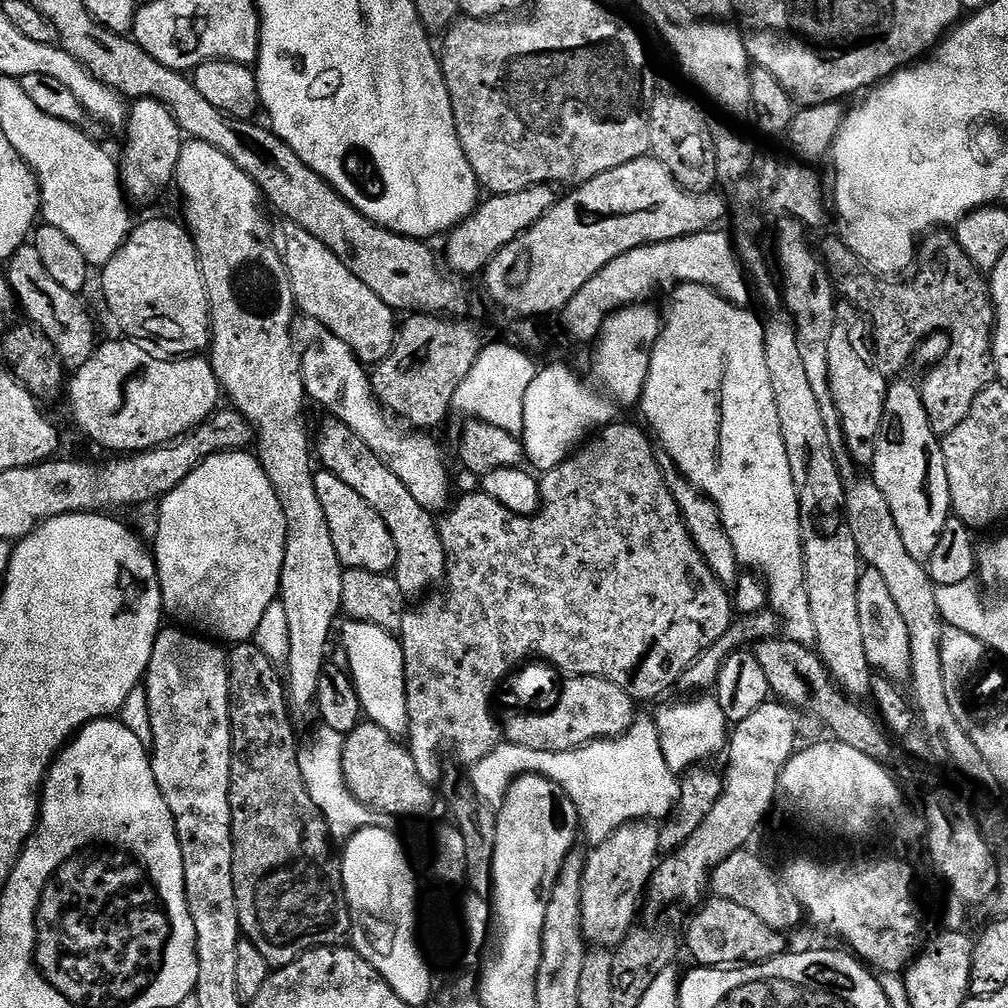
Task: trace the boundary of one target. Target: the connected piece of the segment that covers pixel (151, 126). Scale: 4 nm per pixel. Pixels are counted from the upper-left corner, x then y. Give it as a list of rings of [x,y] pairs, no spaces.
[[[157,100],[131,101],[126,121],[127,132],[124,153],[118,156],[120,185],[129,201],[148,200],[175,181],[178,154],[186,137],[171,110]]]

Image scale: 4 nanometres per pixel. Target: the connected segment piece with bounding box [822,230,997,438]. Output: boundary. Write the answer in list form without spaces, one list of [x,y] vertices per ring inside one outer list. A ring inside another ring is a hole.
[[[936,230],[923,237],[922,243],[918,248],[918,267],[915,269],[915,272],[917,272],[916,277],[912,280],[912,284],[896,284],[900,282],[889,282],[887,279],[881,278],[879,275],[866,270],[865,265],[861,264],[860,259],[854,254],[854,250],[850,250],[850,246],[846,246],[843,240],[839,238],[833,238],[833,240],[825,242],[824,252],[822,248],[822,263],[824,267],[827,268],[829,276],[832,278],[835,291],[839,293],[847,303],[857,305],[862,309],[863,315],[866,317],[870,325],[870,340],[874,345],[876,365],[879,366],[880,373],[884,376],[889,378],[899,377],[901,373],[903,373],[900,371],[907,366],[908,360],[910,364],[910,361],[916,355],[917,348],[919,348],[920,344],[927,336],[932,336],[936,332],[944,332],[945,335],[948,336],[950,350],[948,351],[947,361],[931,365],[931,367],[927,369],[928,377],[925,378],[924,384],[921,383],[919,385],[920,397],[926,406],[926,414],[930,418],[930,426],[934,430],[934,434],[941,438],[948,436],[956,426],[961,425],[966,418],[966,414],[970,414],[970,406],[974,406],[976,393],[979,392],[980,389],[988,387],[989,384],[993,383],[993,381],[997,379],[996,369],[992,359],[992,330],[996,322],[996,307],[992,305],[992,290],[989,281],[986,279],[985,273],[979,272],[979,270],[974,266],[974,262],[970,262],[970,258],[966,258],[962,246],[958,246],[955,235],[948,230]]]

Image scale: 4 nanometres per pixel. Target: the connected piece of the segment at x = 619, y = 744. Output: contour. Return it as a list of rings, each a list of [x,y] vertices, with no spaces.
[[[637,715],[632,721],[632,729],[612,740],[594,740],[591,744],[584,744],[581,748],[571,748],[565,752],[554,750],[526,750],[526,746],[514,746],[501,742],[486,754],[486,758],[471,765],[472,781],[470,787],[476,794],[481,805],[499,805],[504,795],[510,790],[513,780],[520,776],[544,776],[552,780],[568,795],[569,804],[576,807],[579,823],[582,825],[582,836],[589,840],[589,845],[595,846],[606,842],[610,834],[614,834],[622,825],[630,824],[633,820],[663,821],[672,813],[672,809],[679,802],[681,777],[672,772],[666,764],[659,745],[658,726],[651,715]]]

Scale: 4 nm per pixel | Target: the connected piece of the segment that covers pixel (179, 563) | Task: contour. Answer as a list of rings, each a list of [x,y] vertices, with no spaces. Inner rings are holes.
[[[248,450],[214,454],[197,466],[173,492],[165,492],[158,507],[160,507],[160,517],[156,520],[154,559],[156,561],[156,573],[160,579],[165,613],[169,617],[173,616],[176,619],[173,621],[177,625],[187,626],[205,637],[215,638],[220,642],[232,640],[233,645],[238,645],[251,641],[258,630],[258,622],[262,622],[262,614],[266,614],[266,610],[271,604],[277,603],[280,594],[282,562],[286,554],[286,526],[282,514],[282,502],[278,502],[278,494],[274,494],[274,486],[270,486],[270,478],[263,466],[260,465],[259,459]]]

